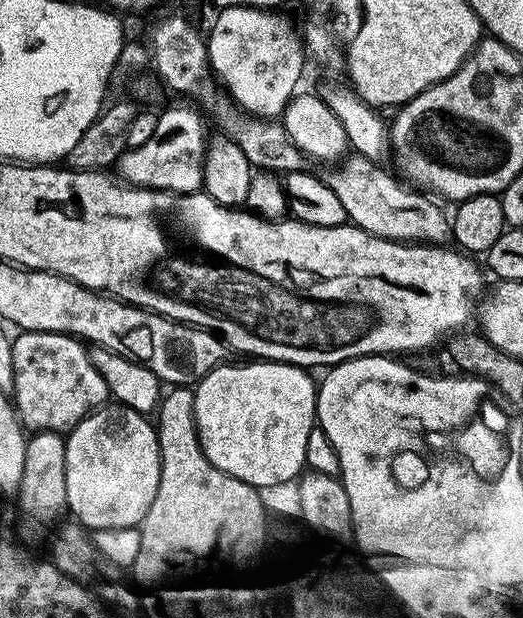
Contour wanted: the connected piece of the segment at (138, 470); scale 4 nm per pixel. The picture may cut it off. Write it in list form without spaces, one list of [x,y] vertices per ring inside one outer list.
[[[111,401],[98,406],[68,432],[64,466],[67,468],[66,506],[84,528],[96,531],[138,526],[148,513],[160,483],[161,448],[156,426],[144,414],[121,402]]]

